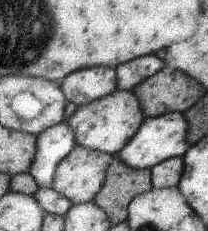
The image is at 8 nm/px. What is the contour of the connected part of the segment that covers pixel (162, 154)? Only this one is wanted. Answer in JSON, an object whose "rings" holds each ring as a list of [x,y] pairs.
{"rings":[[[171,112],[157,117],[145,118],[137,135],[116,156],[133,169],[152,169],[172,157],[184,156],[191,149],[189,123],[185,112]]]}

